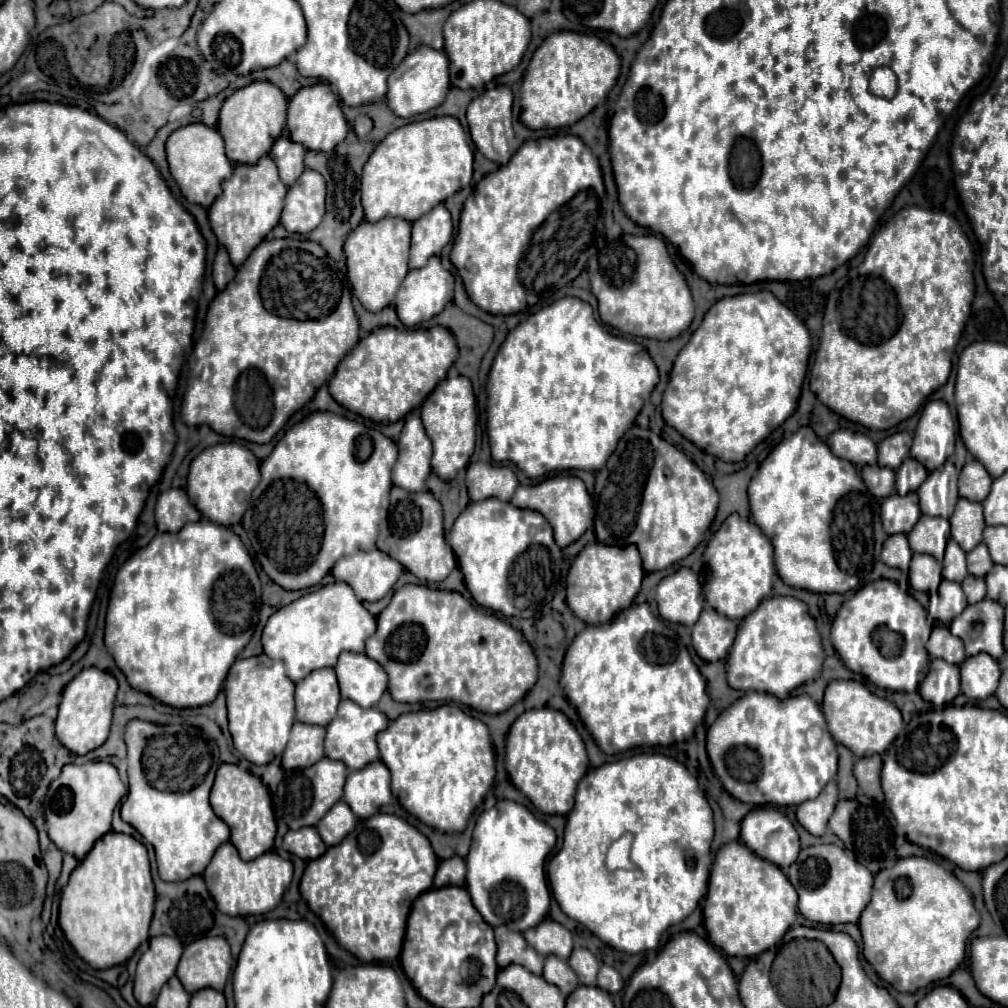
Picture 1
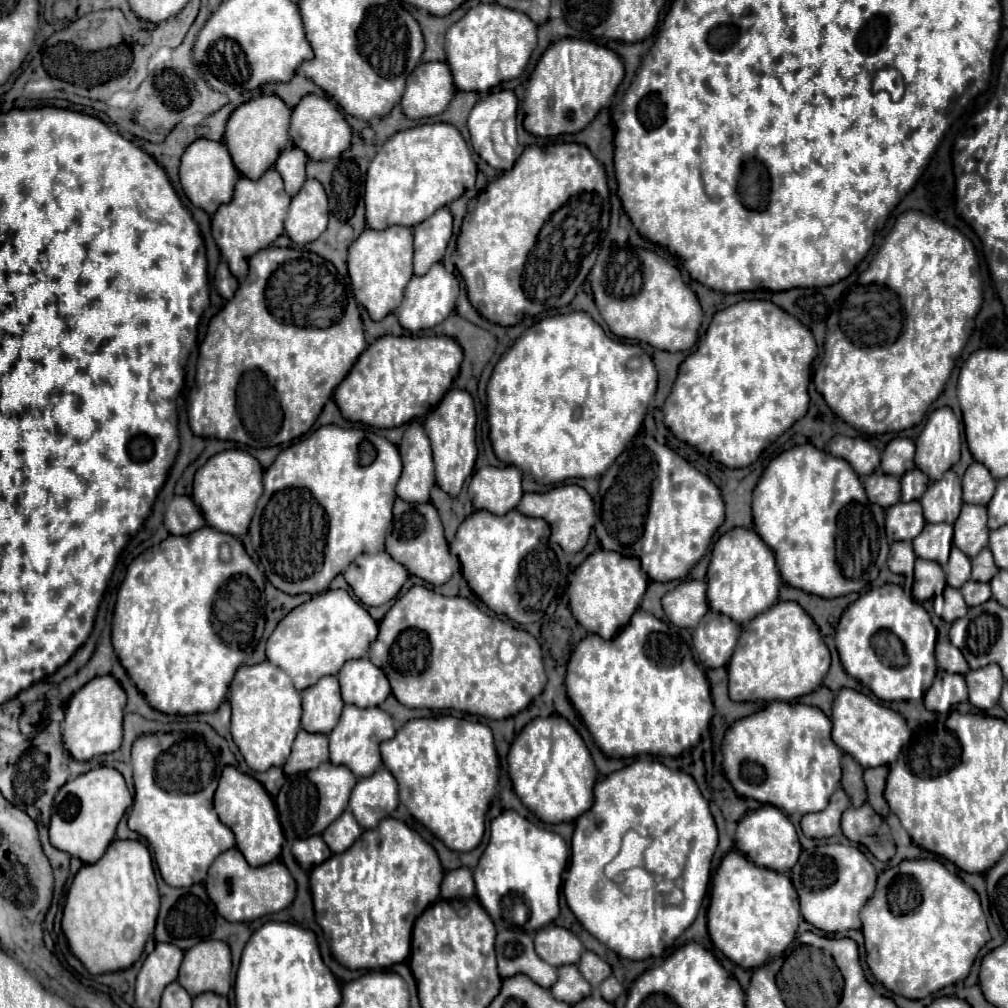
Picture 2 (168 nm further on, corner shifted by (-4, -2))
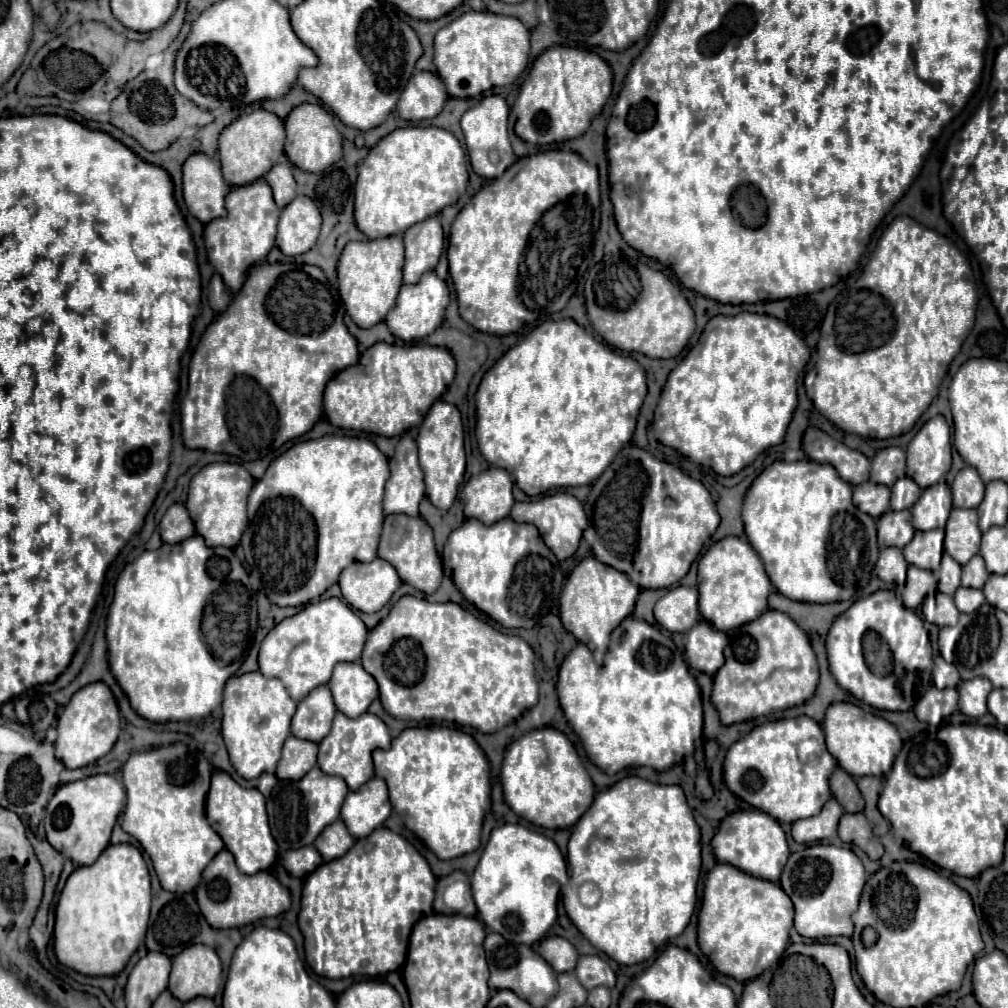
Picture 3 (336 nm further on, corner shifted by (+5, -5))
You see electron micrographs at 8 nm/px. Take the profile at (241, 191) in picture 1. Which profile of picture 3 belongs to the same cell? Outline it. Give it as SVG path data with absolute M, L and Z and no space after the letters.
M256 180L254 184L232 188L226 196L226 210L228 214L224 218L214 218L206 224L204 244L214 270L232 292L238 292L238 288L242 288L242 280L246 278L246 268L250 264L258 264L258 260L266 260L268 250L274 246L280 208L274 204L266 180Z

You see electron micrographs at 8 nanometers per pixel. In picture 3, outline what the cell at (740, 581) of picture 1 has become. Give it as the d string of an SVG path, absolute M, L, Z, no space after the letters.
M726 536L712 544L710 550L700 558L698 592L698 606L704 620L710 620L710 624L714 624L714 628L722 628L722 632L728 632L748 624L750 620L756 620L768 610L768 594L772 592L772 584L754 548L744 538Z

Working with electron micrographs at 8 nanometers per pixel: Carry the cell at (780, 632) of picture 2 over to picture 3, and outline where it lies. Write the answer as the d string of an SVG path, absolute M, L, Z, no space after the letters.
M766 610L758 620L752 620L750 624L744 624L736 632L732 632L732 640L726 646L726 664L714 676L712 704L720 712L724 724L734 724L756 716L766 716L770 712L786 710L790 706L798 706L814 694L816 684L818 662L804 630L788 614L778 610Z

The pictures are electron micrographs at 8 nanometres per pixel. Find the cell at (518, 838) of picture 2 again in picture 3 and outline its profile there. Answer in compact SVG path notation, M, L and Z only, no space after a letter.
M502 824L490 832L490 840L472 874L470 886L478 918L488 930L502 932L506 940L534 944L556 922L558 892L566 880L566 862L554 840L522 824Z

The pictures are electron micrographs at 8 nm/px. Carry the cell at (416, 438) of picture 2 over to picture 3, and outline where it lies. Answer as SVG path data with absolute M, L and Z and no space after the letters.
M404 434L390 458L390 480L384 490L384 514L406 512L418 516L418 504L424 498L424 480L418 466L418 448L410 434Z

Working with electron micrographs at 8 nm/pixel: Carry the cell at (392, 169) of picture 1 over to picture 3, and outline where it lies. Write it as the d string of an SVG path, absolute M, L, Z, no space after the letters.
M436 126L398 128L370 148L358 168L354 218L366 238L404 234L406 228L454 204L468 186L464 150L452 132Z

